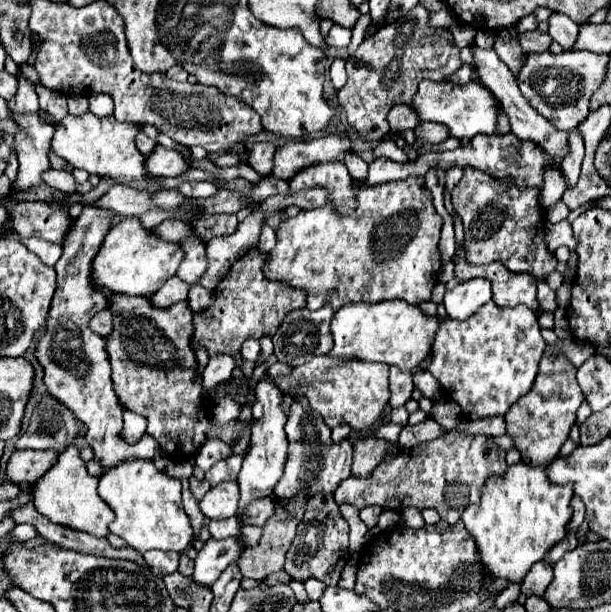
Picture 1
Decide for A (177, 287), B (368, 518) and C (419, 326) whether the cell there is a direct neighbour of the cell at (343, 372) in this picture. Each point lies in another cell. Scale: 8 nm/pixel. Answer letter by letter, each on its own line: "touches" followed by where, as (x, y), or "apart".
A: apart
B: apart
C: touches (358, 360)

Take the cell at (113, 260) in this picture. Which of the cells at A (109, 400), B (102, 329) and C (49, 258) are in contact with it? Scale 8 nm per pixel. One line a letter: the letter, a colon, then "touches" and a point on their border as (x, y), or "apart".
A: touches (92, 261)
B: apart
C: apart

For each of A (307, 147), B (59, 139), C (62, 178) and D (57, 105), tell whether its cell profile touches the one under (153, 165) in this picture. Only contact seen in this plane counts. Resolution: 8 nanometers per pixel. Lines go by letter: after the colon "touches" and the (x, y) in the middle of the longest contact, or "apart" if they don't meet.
A: apart
B: touches (146, 168)
C: apart
D: apart

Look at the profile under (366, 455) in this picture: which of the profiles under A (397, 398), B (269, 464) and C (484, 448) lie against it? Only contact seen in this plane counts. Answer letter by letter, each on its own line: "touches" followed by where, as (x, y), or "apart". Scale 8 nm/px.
A: apart
B: apart
C: touches (370, 473)

